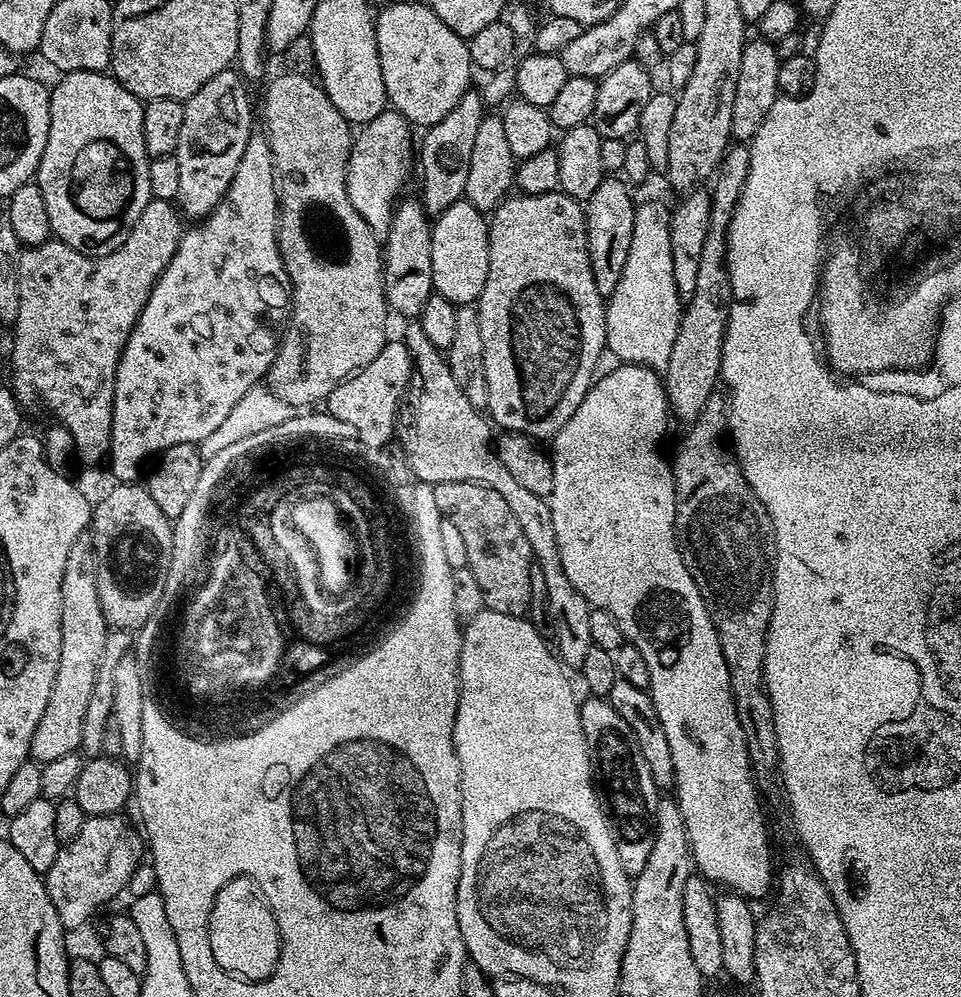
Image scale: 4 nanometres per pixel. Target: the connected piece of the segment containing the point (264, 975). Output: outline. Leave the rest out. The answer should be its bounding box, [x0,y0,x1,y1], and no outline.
[210,876,280,980]

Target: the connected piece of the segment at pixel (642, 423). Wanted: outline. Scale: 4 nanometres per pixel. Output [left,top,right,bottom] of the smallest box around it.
[548,363,774,898]

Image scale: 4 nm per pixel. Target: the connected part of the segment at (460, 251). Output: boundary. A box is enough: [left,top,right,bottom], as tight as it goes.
[430,200,490,306]

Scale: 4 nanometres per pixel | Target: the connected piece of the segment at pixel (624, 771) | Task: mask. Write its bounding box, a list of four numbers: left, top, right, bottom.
[580,698,661,878]

